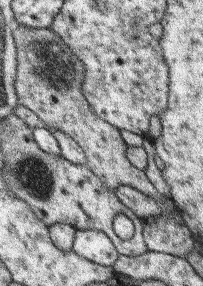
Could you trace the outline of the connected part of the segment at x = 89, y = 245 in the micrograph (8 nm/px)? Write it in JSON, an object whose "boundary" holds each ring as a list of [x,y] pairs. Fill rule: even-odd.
{"boundary":[[[75,229],[71,251],[86,261],[108,267],[115,265],[120,256],[107,234],[95,229]]]}

